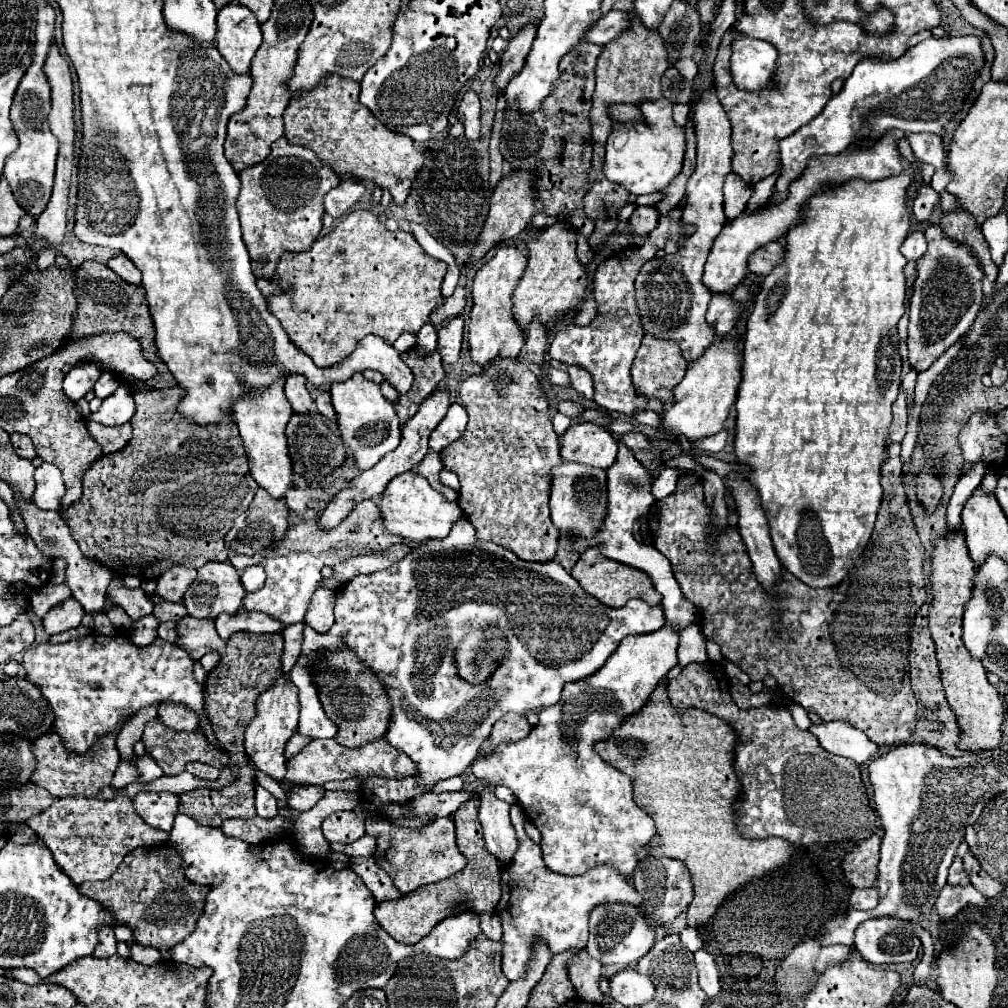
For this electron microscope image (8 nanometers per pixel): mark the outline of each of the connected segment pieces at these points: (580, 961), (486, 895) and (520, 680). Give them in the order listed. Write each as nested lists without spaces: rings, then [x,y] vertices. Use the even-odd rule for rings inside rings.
[[[580,950],[578,958],[570,962],[570,980],[574,982],[578,996],[586,1002],[602,1004],[604,996],[600,992],[600,978],[602,978],[602,964],[594,962],[594,958],[586,954],[586,950]]]
[[[472,798],[472,800],[464,802],[454,812],[458,848],[464,854],[464,858],[468,860],[464,870],[460,870],[458,874],[454,874],[446,880],[440,880],[436,884],[420,886],[418,890],[408,892],[408,894],[396,898],[396,900],[376,904],[376,908],[374,908],[376,922],[394,940],[404,942],[404,944],[414,944],[420,938],[424,938],[432,930],[434,924],[442,922],[448,916],[462,914],[466,910],[476,912],[476,914],[494,912],[494,908],[498,904],[498,898],[500,898],[500,882],[498,882],[500,866],[498,866],[496,858],[490,858],[490,854],[486,854],[484,838],[482,838],[482,830],[480,830],[480,822],[478,822],[478,808],[480,808],[480,800]]]
[[[468,520],[454,524],[454,536],[448,536],[442,542],[430,542],[414,548],[396,566],[374,574],[356,576],[340,586],[334,612],[336,622],[326,634],[310,628],[304,630],[304,650],[290,674],[300,698],[298,732],[308,736],[310,740],[330,738],[336,734],[336,726],[326,718],[318,702],[318,694],[310,682],[308,656],[314,650],[336,648],[346,642],[350,648],[354,648],[358,658],[378,674],[380,682],[386,688],[386,694],[392,700],[392,722],[388,726],[386,740],[404,754],[408,754],[418,768],[416,776],[412,778],[370,778],[362,782],[362,798],[366,802],[372,802],[374,806],[388,802],[406,804],[406,800],[428,792],[430,786],[438,780],[460,776],[476,758],[496,720],[510,712],[524,716],[528,712],[538,712],[534,708],[556,704],[560,700],[562,686],[566,682],[582,680],[594,674],[616,650],[622,638],[626,638],[628,634],[650,634],[664,626],[662,606],[652,608],[642,600],[628,600],[622,608],[608,608],[600,604],[594,596],[584,592],[580,584],[572,578],[572,574],[564,570],[558,562],[526,562],[494,542],[478,542],[474,538],[474,526]],[[438,602],[448,604],[442,606]],[[426,608],[430,608],[430,614],[424,614]],[[474,630],[496,630],[508,640],[506,658],[500,662],[494,674],[480,684],[458,678],[456,668],[456,646],[464,640],[468,632]]]

